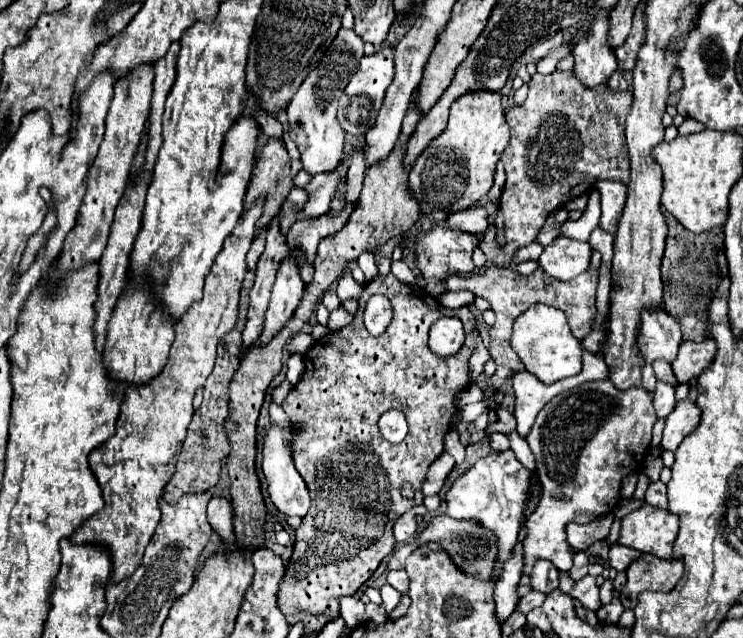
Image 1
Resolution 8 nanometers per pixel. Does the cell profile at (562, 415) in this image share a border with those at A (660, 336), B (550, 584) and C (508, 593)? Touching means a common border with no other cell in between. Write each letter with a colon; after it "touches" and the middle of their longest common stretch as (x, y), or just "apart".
A: touches (646, 389)
B: touches (549, 560)
C: touches (522, 547)

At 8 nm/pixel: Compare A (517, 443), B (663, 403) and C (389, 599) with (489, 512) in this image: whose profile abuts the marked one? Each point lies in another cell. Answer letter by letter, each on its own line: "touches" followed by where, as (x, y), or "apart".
A: touches (519, 461)
B: apart
C: apart

